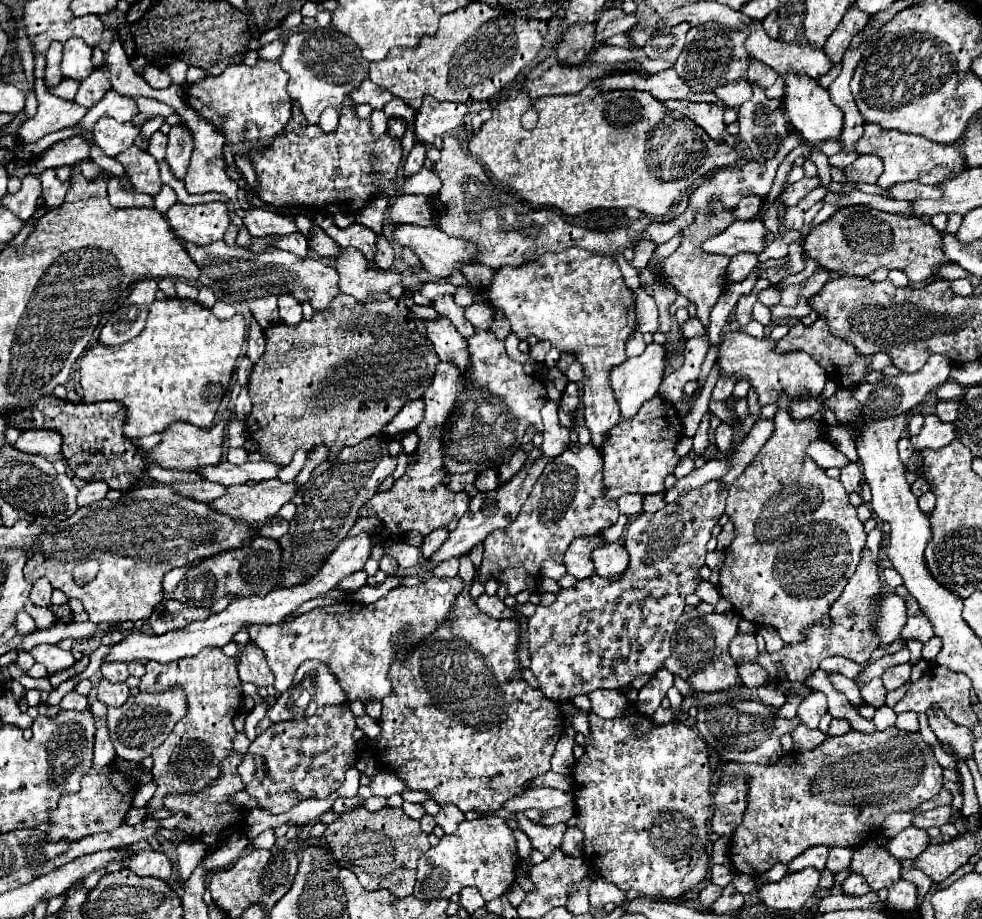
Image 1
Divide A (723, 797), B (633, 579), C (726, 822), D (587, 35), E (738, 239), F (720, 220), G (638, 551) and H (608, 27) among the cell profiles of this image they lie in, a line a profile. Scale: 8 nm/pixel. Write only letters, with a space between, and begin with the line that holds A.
A C
B G
D
E
F
H

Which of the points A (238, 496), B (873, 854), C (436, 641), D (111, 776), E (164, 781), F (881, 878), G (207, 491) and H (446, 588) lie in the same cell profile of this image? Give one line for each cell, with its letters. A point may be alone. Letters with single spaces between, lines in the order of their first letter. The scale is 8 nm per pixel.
A
B F
C
D
E
G
H

